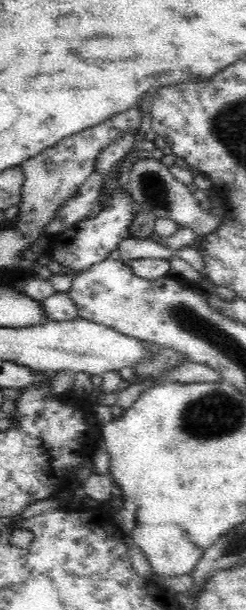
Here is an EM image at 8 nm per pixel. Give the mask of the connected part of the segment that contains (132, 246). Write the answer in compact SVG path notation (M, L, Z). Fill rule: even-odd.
M125 238L118 245L120 259L164 259L171 261L179 251L151 238Z

